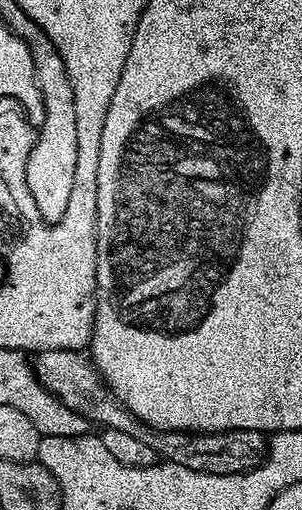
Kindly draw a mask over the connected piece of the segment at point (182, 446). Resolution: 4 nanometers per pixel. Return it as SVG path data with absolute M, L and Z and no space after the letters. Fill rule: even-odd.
M42 350L35 355L34 369L37 379L41 385L51 392L54 397L66 405L67 408L82 417L88 422L100 428L118 428L118 432L126 432L130 436L143 440L150 444L154 452L165 462L182 464L182 468L190 468L194 472L206 472L207 474L241 474L247 470L253 470L266 458L266 438L259 430L223 430L213 434L197 434L187 430L156 430L147 426L145 422L138 419L113 396L112 389L107 386L99 372L96 371L93 359L87 353L79 350Z

